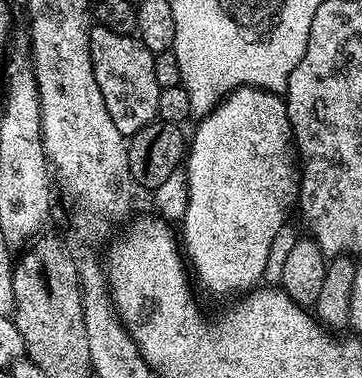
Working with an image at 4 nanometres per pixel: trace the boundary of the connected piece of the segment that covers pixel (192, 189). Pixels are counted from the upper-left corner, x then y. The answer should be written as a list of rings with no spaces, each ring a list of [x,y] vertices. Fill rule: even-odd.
[[[246,85],[243,89],[234,89],[226,94],[221,101],[215,105],[212,112],[197,122],[194,129],[194,137],[189,138],[188,152],[184,158],[184,172],[186,175],[186,190],[188,191],[188,203],[180,222],[180,248],[188,262],[189,272],[193,280],[198,281],[214,297],[230,297],[235,295],[245,295],[259,284],[258,281],[266,273],[266,264],[270,261],[270,248],[274,245],[274,240],[278,237],[278,232],[286,225],[286,216],[290,213],[290,208],[295,208],[298,199],[298,186],[300,184],[300,169],[296,164],[296,150],[294,148],[294,138],[290,131],[290,120],[286,110],[286,102],[277,93],[270,93],[266,89],[253,89],[251,85]]]

